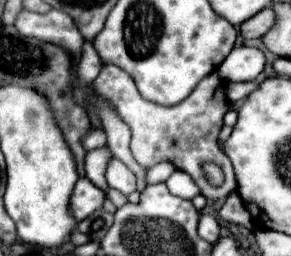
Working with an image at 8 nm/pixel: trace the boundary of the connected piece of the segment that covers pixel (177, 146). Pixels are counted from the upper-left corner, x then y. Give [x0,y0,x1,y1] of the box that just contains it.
[92,66,236,198]

